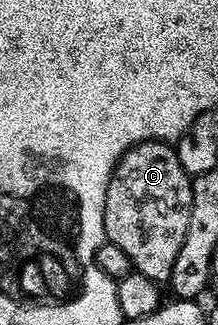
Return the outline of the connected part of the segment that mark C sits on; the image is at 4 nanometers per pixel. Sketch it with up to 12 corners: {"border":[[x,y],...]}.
{"border":[[163,140],[128,148],[103,206],[108,243],[164,285],[193,182]]}

